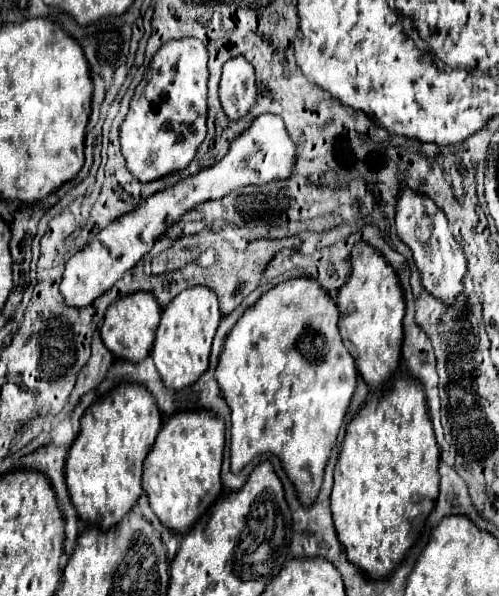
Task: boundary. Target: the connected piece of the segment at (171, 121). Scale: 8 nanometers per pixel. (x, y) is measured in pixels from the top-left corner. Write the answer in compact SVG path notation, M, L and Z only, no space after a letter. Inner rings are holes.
M197 38L163 44L149 64L147 78L135 88L129 114L121 124L121 152L139 182L151 182L187 168L205 138L207 50Z

